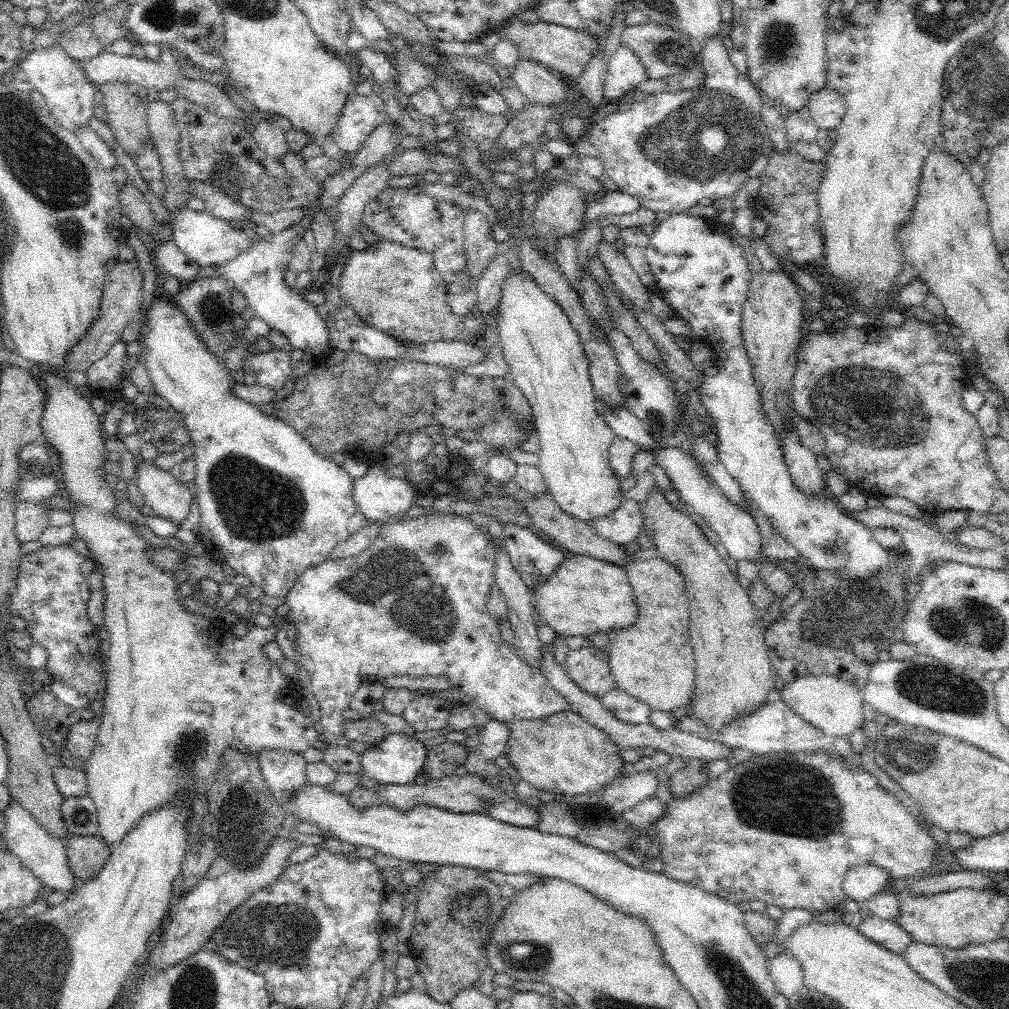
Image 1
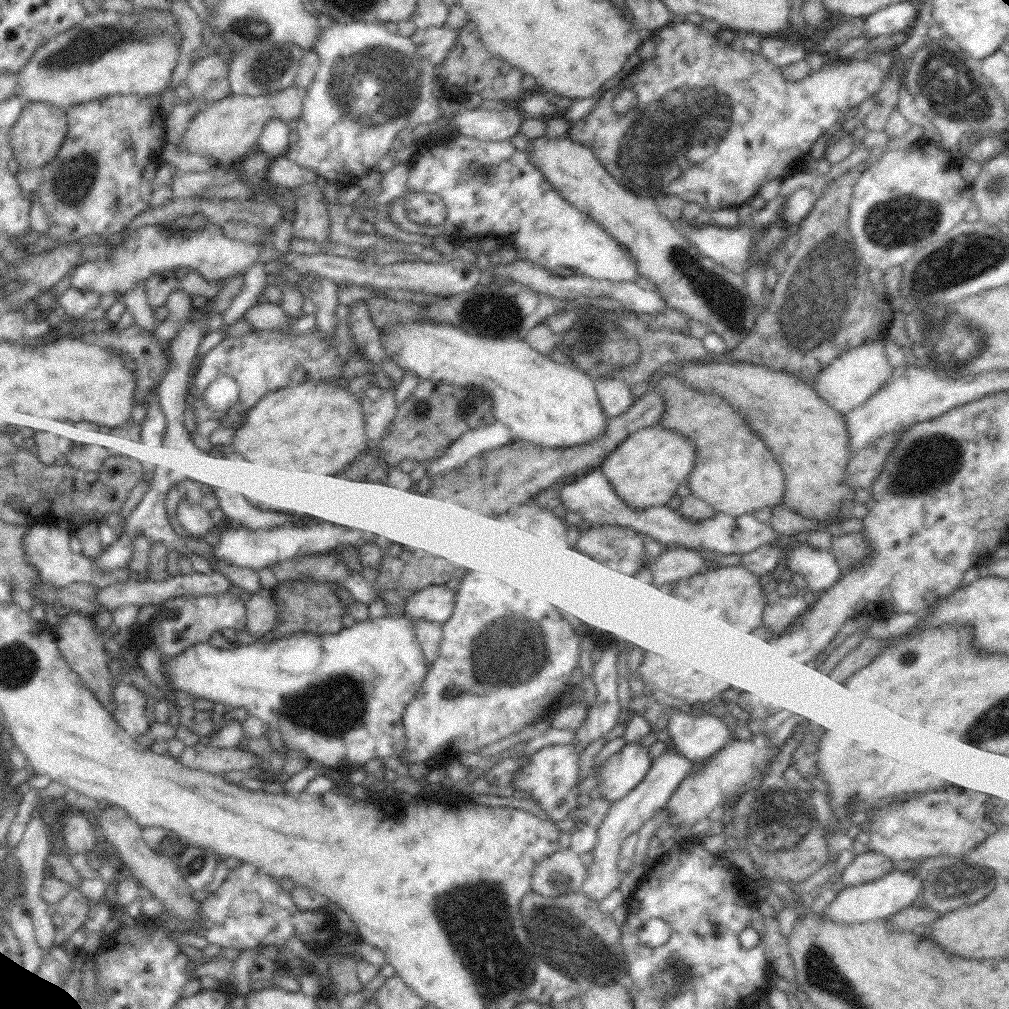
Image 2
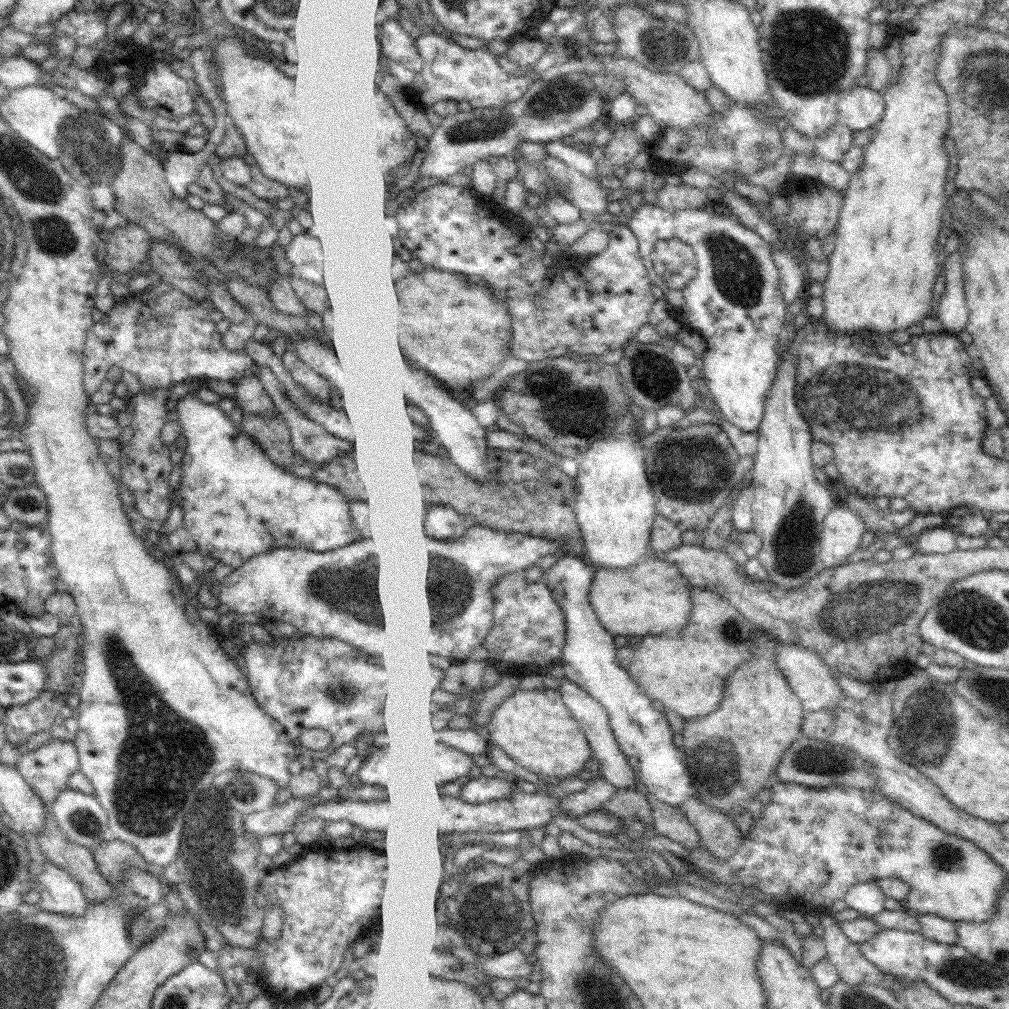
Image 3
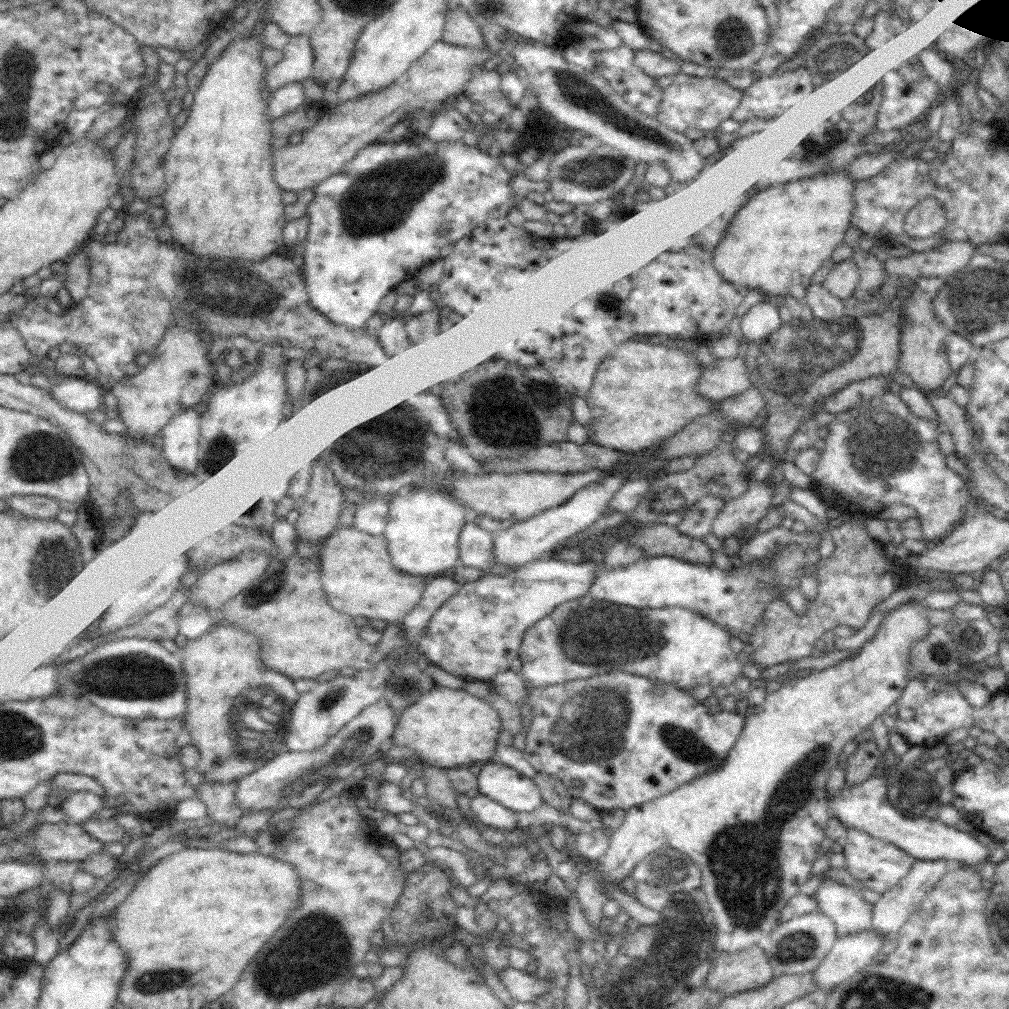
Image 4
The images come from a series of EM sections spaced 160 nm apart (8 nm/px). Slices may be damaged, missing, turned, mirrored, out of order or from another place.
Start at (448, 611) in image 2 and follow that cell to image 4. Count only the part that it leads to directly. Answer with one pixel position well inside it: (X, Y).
(476, 636)

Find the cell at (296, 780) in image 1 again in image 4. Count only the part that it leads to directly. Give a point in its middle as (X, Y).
(673, 871)

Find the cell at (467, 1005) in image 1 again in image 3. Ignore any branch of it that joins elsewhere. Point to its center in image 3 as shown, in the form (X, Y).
(522, 1006)

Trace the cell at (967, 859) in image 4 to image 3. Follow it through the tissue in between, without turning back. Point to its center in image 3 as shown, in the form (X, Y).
(12, 684)

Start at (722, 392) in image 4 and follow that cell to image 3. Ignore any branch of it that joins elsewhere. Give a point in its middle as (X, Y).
(318, 301)

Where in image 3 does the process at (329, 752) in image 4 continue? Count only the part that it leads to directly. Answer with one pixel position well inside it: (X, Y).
(592, 718)

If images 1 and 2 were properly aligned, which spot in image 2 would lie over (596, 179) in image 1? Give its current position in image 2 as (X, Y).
(327, 201)

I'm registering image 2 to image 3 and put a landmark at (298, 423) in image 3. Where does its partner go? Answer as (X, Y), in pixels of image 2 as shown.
(316, 604)

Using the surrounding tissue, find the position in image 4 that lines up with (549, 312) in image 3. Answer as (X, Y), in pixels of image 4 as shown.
(567, 339)

